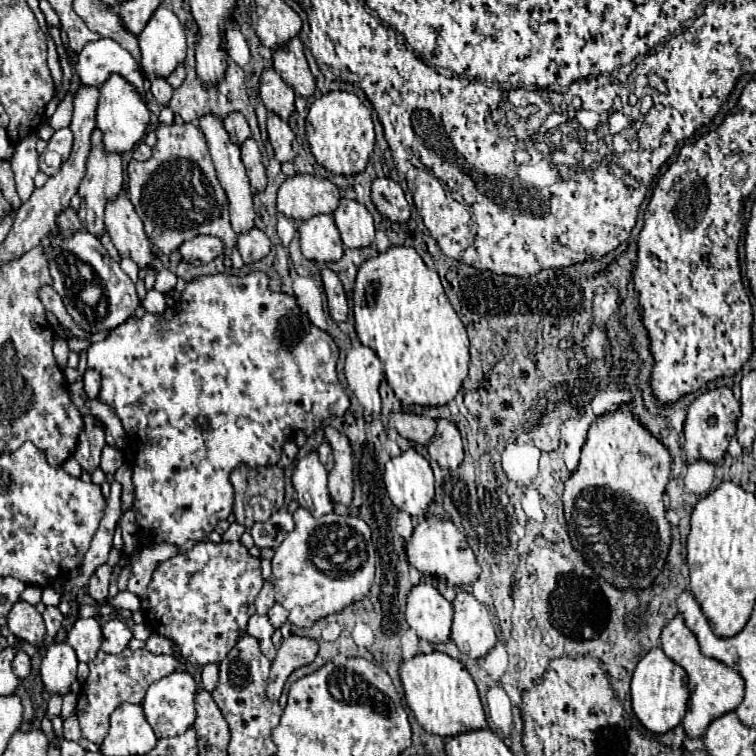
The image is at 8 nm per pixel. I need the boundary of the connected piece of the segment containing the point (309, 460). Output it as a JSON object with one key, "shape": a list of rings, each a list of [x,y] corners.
{"shape":[[[312,451],[298,461],[292,483],[298,493],[300,507],[308,509],[314,517],[322,517],[334,511],[334,503],[328,493],[328,473],[318,461],[318,453]]]}

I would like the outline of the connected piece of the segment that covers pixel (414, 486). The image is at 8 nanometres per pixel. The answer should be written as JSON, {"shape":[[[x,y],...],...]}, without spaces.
{"shape":[[[414,449],[386,463],[384,483],[392,503],[412,517],[426,513],[434,499],[434,475],[430,463]]]}

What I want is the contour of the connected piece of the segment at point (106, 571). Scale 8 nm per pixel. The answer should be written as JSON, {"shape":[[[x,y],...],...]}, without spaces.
{"shape":[[[104,563],[104,565],[100,565],[100,567],[92,573],[92,577],[90,577],[90,581],[88,581],[88,593],[90,593],[98,603],[102,603],[102,601],[108,597],[108,583],[110,583],[110,565]]]}

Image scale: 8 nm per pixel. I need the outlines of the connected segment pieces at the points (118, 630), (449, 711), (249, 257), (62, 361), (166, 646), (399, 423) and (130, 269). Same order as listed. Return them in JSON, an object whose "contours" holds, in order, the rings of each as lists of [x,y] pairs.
{"contours":[[[[112,619],[102,627],[104,633],[104,641],[102,641],[102,651],[110,653],[110,655],[118,655],[128,647],[128,641],[132,639],[130,629],[126,627],[126,623],[122,623],[120,619]]],[[[438,651],[416,655],[400,665],[400,679],[406,691],[406,703],[426,733],[448,739],[466,731],[488,729],[476,683],[464,665],[450,655]]],[[[252,227],[252,229],[238,235],[238,249],[240,249],[244,263],[250,265],[250,263],[260,261],[262,257],[268,255],[270,239],[266,237],[264,231],[260,231],[258,227]]],[[[56,335],[56,343],[54,343],[54,355],[56,355],[56,361],[58,361],[58,367],[60,369],[66,369],[66,363],[68,363],[68,345],[62,337]]],[[[152,633],[152,635],[146,639],[144,649],[150,651],[150,653],[154,653],[154,655],[162,655],[162,653],[166,653],[166,655],[178,655],[176,645],[174,645],[168,637],[164,637],[164,635],[160,635],[160,633]]],[[[394,413],[392,425],[396,427],[396,431],[404,439],[414,441],[418,445],[428,445],[436,433],[436,421],[434,419],[414,415],[414,413]]],[[[120,257],[120,267],[132,281],[138,279],[138,265],[130,257]]]]}

